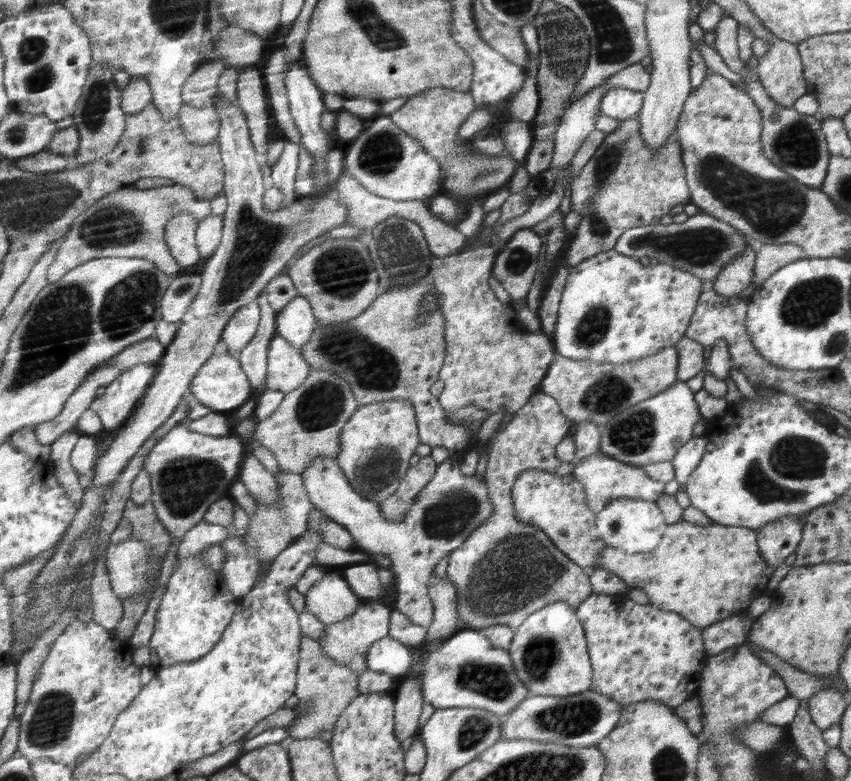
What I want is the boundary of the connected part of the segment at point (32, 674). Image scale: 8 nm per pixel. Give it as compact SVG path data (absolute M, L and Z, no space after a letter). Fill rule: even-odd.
M68 611L62 619L57 620L55 626L46 632L46 636L40 637L19 662L18 704L15 718L22 718L26 714L36 679L50 656L55 642L73 623L75 616L74 611Z

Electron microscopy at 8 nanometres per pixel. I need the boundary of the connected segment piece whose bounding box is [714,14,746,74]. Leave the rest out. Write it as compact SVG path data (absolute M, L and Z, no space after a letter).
M725 14L715 27L714 34L716 34L715 48L722 57L725 66L732 72L741 74L741 70L746 64L740 58L737 47L738 28L740 28L739 22Z

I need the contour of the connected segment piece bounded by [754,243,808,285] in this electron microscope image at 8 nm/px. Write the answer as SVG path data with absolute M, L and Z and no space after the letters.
M768 244L757 246L754 283L758 285L771 278L783 267L807 259L807 253L798 244Z

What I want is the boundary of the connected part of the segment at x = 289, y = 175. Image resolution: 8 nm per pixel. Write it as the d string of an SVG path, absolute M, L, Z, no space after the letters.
M284 138L282 154L276 165L271 168L270 185L279 188L279 191L283 192L284 200L281 208L290 206L298 198L294 185L300 149L298 142L292 142Z

